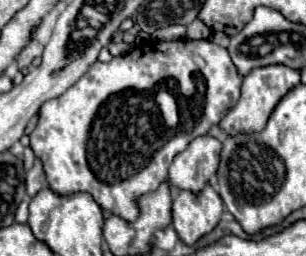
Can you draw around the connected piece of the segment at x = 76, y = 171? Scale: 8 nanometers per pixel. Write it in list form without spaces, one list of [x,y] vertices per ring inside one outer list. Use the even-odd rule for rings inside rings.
[[[150,40],[150,42],[144,42],[142,46],[136,46],[132,52],[128,52],[124,56],[112,58],[106,64],[94,62],[90,66],[90,72],[86,72],[86,76],[82,76],[82,80],[78,80],[78,84],[70,86],[62,96],[44,102],[40,112],[38,112],[38,124],[36,124],[34,132],[30,134],[30,148],[34,150],[36,158],[42,160],[42,168],[46,168],[48,188],[54,194],[72,196],[72,194],[78,194],[78,192],[86,192],[94,198],[94,202],[106,214],[114,214],[114,216],[120,216],[128,222],[134,222],[134,220],[138,220],[138,200],[140,200],[140,196],[156,192],[162,182],[168,182],[168,168],[170,168],[174,156],[178,152],[182,152],[186,148],[186,144],[190,144],[190,140],[194,140],[198,136],[204,136],[214,122],[220,122],[220,118],[230,108],[234,108],[234,104],[238,102],[238,96],[240,96],[240,84],[242,84],[242,78],[238,76],[232,60],[228,56],[228,50],[214,44],[212,40],[172,40],[172,42],[152,42]]]

